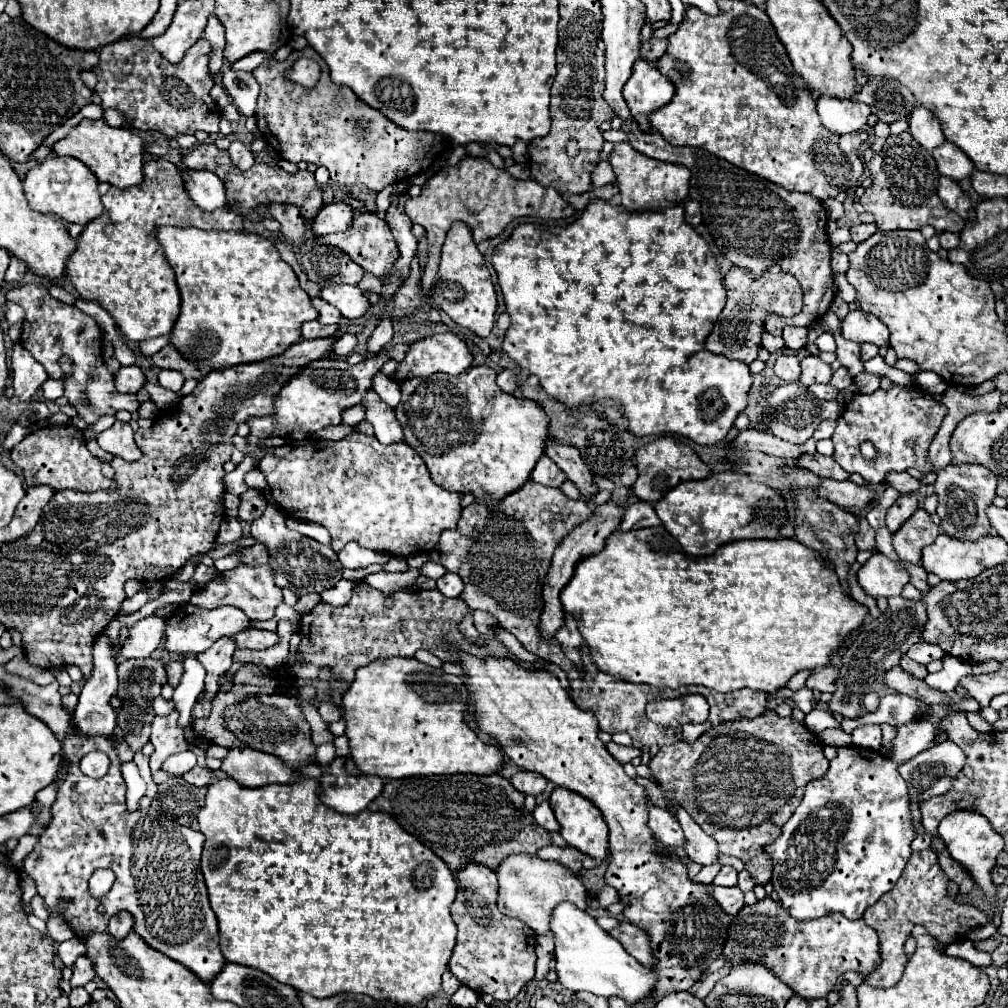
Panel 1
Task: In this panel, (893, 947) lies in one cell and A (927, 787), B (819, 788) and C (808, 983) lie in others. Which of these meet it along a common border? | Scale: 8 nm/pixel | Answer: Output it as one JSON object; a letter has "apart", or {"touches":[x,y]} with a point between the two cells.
{"A":"apart","B":{"touches":[891,888]},"C":{"touches":[878,944]}}

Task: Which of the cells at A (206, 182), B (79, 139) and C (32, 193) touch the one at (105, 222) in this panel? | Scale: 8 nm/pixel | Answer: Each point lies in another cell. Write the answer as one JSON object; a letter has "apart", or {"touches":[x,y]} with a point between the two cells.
{"A":{"touches":[193,200]},"B":{"touches":[132,185]},"C":{"touches":[98,215]}}

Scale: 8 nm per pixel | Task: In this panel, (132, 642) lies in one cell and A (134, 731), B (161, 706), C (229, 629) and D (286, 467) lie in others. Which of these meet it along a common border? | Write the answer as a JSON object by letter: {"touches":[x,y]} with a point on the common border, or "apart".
{"A":{"touches":[136,658]},"B":"apart","C":{"touches":[164,632]},"D":"apart"}

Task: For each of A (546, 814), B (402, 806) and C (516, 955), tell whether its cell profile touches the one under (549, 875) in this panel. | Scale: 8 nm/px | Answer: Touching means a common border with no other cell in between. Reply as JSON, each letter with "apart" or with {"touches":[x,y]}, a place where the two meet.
{"A":"apart","B":{"touches":[514,853]},"C":{"touches":[501,910]}}

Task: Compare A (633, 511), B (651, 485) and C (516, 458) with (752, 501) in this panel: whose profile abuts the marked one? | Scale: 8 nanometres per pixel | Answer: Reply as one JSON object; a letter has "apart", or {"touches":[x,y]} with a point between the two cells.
{"A":{"touches":[656,513]},"B":{"touches":[680,483]},"C":"apart"}

